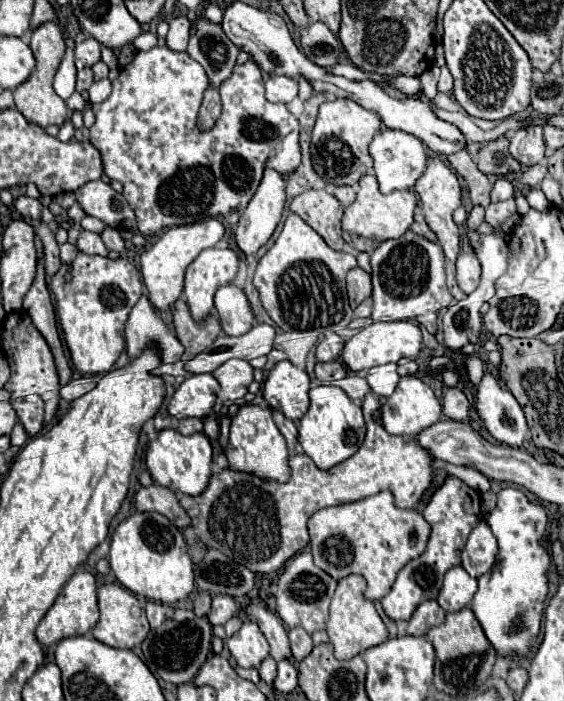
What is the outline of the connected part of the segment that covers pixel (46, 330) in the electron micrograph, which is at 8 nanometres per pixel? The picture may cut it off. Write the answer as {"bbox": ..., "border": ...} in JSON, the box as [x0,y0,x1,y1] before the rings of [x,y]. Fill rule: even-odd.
{"bbox":[24,265,72,385],"border":[[[44,265],[38,267],[38,275],[36,275],[30,291],[24,297],[24,311],[30,313],[36,329],[48,341],[48,345],[52,349],[52,355],[54,355],[54,361],[56,361],[58,375],[60,375],[60,385],[66,385],[72,379],[72,369],[70,369],[70,363],[68,363],[68,359],[64,355],[62,341],[58,337],[56,315],[54,315],[54,307],[52,307],[48,285],[44,281]]]}

